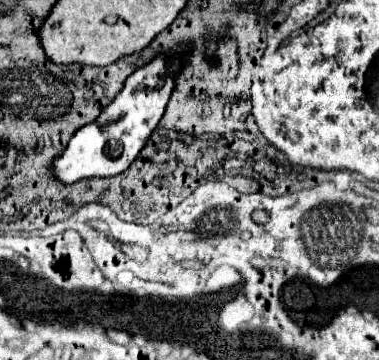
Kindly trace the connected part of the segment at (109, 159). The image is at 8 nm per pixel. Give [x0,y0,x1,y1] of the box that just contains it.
[50,57,178,185]

